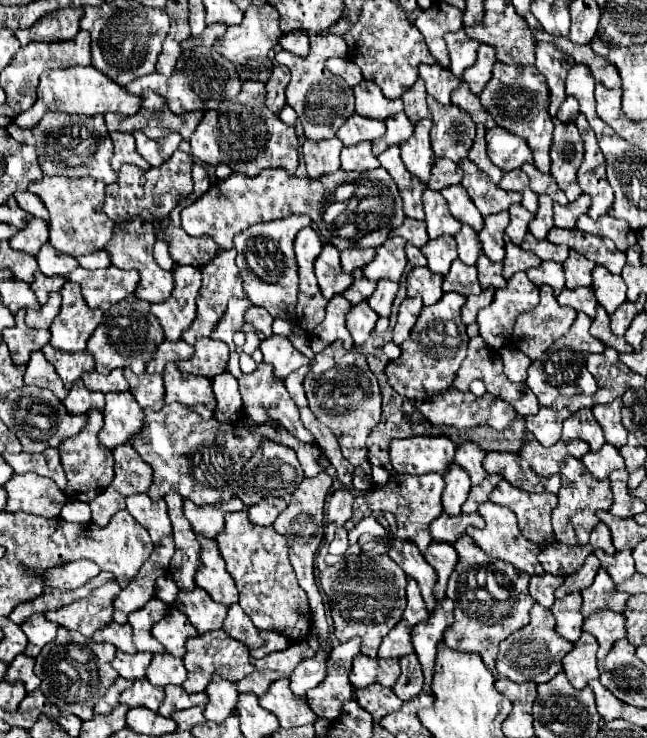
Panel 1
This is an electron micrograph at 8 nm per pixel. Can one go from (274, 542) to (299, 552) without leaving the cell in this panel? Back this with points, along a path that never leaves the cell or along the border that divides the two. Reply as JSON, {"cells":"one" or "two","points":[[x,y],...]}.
{"cells":"two","points":[[273,526],[289,543],[289,558],[296,572],[298,583],[306,592],[313,626]]}

